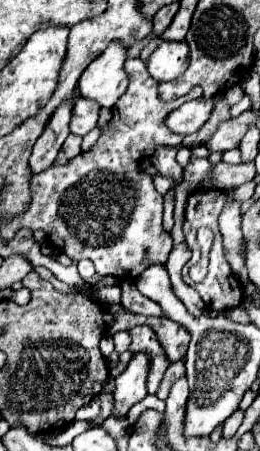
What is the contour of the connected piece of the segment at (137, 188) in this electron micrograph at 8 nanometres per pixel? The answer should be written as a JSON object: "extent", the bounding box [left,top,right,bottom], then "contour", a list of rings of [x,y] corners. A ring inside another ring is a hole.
{"extent":[17,58,203,282],"contour":[[[141,58],[127,60],[123,68],[125,74],[129,76],[129,88],[113,106],[113,118],[101,130],[99,140],[91,146],[91,150],[81,152],[81,156],[73,158],[71,162],[61,166],[51,166],[41,174],[31,174],[33,200],[29,204],[29,210],[23,216],[19,216],[17,222],[19,226],[27,226],[31,230],[43,230],[47,234],[47,240],[53,244],[53,248],[63,250],[73,260],[89,258],[101,276],[115,276],[121,282],[133,282],[149,266],[153,264],[165,266],[167,256],[173,248],[171,236],[161,226],[163,198],[155,190],[153,178],[141,172],[139,162],[151,156],[159,146],[179,146],[183,142],[181,134],[175,134],[165,126],[165,118],[183,102],[201,98],[203,92],[201,88],[193,88],[183,98],[177,98],[173,102],[161,102],[157,96],[159,84],[147,74],[147,68],[141,62]]]}

